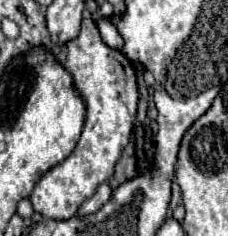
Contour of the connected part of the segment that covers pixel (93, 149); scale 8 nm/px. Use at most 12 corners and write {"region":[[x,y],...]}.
{"region":[[91,16],[63,66],[87,112],[75,150],[29,196],[73,218],[113,176],[139,98]]}

